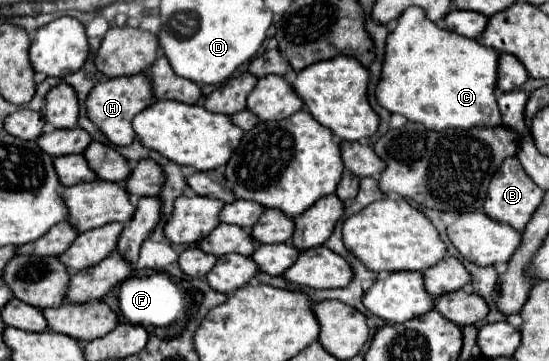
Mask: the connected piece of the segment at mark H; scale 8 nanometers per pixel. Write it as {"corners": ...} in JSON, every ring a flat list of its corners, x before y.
{"corners":[[146,73,100,81,100,83,96,83,96,87,90,91,90,95,86,99,90,121,114,145,130,145,136,139,134,129,132,129,132,119,134,119,134,115,144,111,150,103,154,103,154,95,150,95,150,79,146,79]]}

